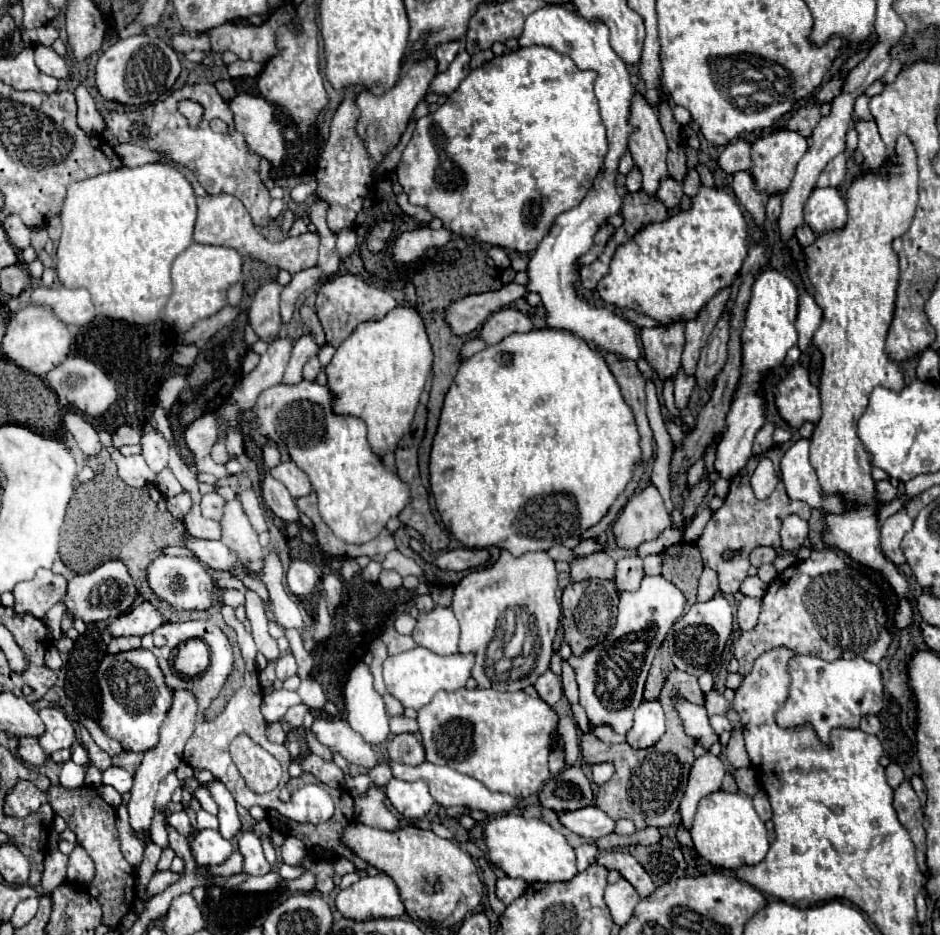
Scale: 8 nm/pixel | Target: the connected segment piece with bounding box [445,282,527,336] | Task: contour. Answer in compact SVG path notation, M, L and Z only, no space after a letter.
M511 282L495 292L465 296L445 308L445 322L449 324L453 334L465 336L475 328L479 328L493 312L501 310L503 306L511 304L517 298L523 298L525 294L527 294L527 288Z

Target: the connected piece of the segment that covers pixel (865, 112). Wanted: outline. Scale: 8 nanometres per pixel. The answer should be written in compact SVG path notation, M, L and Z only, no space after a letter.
M859 96L857 100L855 100L855 118L859 118L859 120L873 120L873 116L871 116L871 112L869 112L869 96Z

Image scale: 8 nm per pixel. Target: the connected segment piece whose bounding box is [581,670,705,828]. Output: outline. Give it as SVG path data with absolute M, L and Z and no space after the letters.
M673 670L667 676L667 682L659 694L659 702L661 702L661 706L665 710L665 718L667 718L667 730L661 736L661 740L651 748L635 750L627 742L605 744L605 742L597 740L593 734L583 734L583 738L581 738L581 754L583 754L585 762L589 762L589 764L613 762L615 764L615 774L611 776L611 780L607 784L603 784L599 788L597 798L595 798L595 804L603 812L607 812L613 820L629 818L637 828L647 828L647 826L667 828L679 816L679 802L681 802L683 790L687 786L689 770L695 762L693 748L697 742L683 732L681 720L677 718L677 712L671 702L673 694L681 694L683 698L687 698L695 704L705 702L705 696L697 684L697 678L687 672Z

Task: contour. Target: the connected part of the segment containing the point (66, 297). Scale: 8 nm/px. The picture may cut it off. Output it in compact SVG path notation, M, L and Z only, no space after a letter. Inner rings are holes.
M37 286L31 292L33 304L49 306L59 320L73 326L85 326L95 318L95 308L91 304L87 290L71 290L71 288L47 288Z

